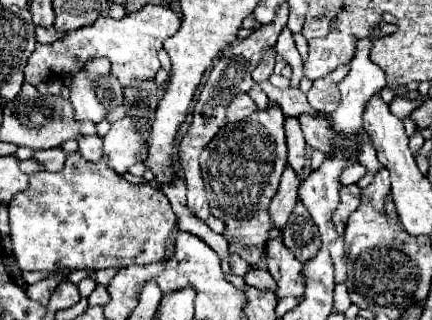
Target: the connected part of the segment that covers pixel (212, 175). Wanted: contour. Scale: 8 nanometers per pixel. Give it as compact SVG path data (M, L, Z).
M271 104L269 110L259 110L253 116L249 116L249 120L225 124L207 144L207 148L201 152L201 174L205 180L211 216L217 216L225 222L223 236L229 240L229 252L239 254L243 260L251 262L251 266L257 266L257 262L265 256L269 230L273 228L273 220L269 216L269 202L275 196L279 178L283 174L283 168L287 166L287 144L285 144L283 122L285 116L281 108Z

